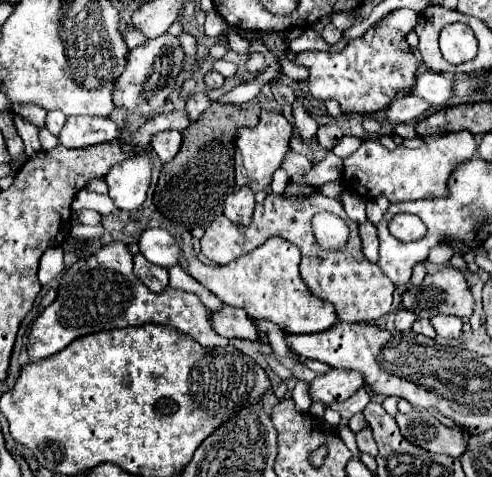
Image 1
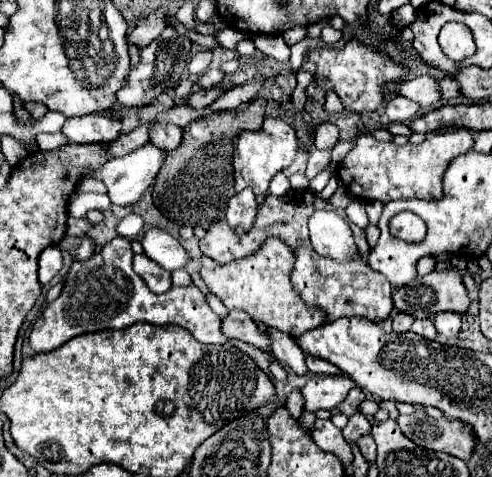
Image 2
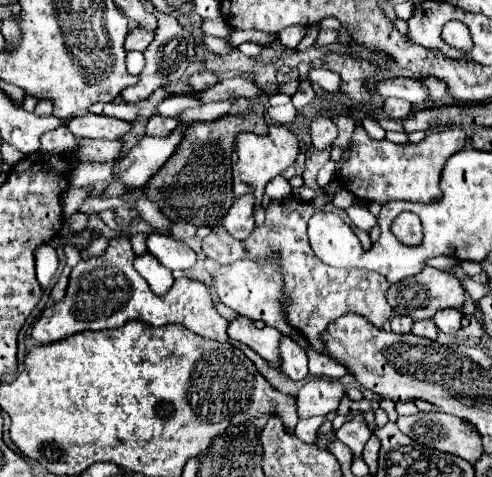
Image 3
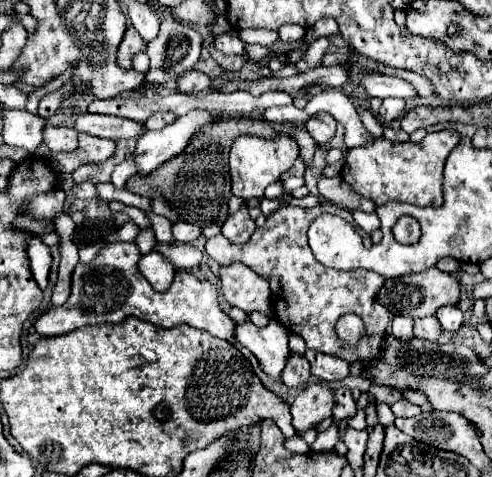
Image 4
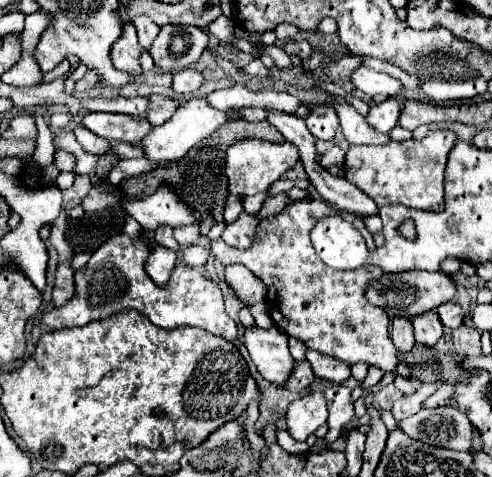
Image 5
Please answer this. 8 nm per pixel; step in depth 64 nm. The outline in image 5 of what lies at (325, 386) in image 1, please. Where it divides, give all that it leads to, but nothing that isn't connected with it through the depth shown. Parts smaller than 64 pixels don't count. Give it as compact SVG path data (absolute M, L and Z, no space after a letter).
M312 390L302 398L294 400L286 412L288 418L288 432L296 440L306 440L310 434L316 432L328 420L328 406L326 398L320 390Z

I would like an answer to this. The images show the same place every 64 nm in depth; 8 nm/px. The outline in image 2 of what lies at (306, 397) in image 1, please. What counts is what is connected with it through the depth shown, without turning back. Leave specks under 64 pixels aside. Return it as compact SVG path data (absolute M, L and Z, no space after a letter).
M292 390L288 400L286 400L286 406L288 406L288 410L290 410L290 414L294 418L300 418L302 412L304 412L304 396L302 396L302 392L300 390Z

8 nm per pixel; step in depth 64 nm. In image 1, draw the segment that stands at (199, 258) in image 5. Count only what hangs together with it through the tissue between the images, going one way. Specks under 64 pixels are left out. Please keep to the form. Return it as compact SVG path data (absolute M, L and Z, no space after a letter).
M146 230L138 240L140 254L162 268L170 268L180 262L180 246L166 230Z

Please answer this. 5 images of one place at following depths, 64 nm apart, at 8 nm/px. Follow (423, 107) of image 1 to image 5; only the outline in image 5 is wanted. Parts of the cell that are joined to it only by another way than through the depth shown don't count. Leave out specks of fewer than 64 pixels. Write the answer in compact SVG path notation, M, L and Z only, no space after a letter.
M388 98L380 104L374 104L366 116L366 122L376 130L376 132L384 132L388 134L396 124L398 124L398 116L400 116L400 102L396 98Z

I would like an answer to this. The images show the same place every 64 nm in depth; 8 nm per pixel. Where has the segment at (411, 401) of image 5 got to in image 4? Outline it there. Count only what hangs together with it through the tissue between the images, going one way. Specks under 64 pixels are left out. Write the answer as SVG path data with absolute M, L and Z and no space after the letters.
M400 398L398 402L392 404L392 412L394 412L396 416L416 416L416 414L420 412L420 408L414 406L412 402L408 402L406 398Z

